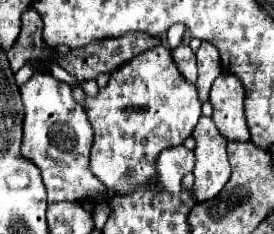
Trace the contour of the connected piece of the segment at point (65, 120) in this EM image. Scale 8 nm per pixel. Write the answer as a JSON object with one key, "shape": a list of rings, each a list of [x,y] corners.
{"shape":[[[37,73],[21,85],[21,99],[25,105],[21,153],[41,169],[47,201],[83,201],[93,195],[93,201],[99,203],[107,189],[89,169],[89,137],[93,129],[85,119],[85,111],[73,99],[71,87],[51,75]]]}

